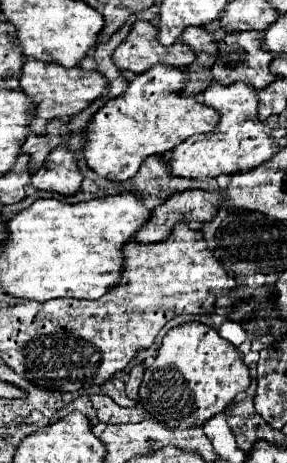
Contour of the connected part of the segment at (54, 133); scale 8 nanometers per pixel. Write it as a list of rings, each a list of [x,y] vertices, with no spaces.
[[[55,118],[55,120],[51,120],[51,122],[47,124],[47,134],[43,134],[43,136],[35,136],[35,134],[27,136],[25,144],[21,146],[21,152],[29,154],[29,158],[31,158],[31,160],[29,160],[31,172],[39,170],[41,164],[43,164],[43,160],[45,160],[45,156],[47,156],[53,148],[57,148],[57,146],[63,144],[63,138],[61,138],[61,134],[63,134],[63,124],[65,124],[63,120]]]

